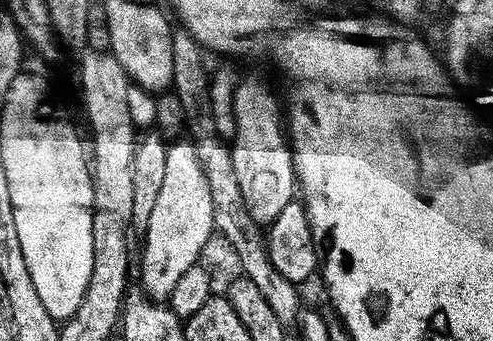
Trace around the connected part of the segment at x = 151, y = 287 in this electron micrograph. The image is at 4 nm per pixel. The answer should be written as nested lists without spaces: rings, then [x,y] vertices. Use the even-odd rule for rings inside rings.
[[[179,139],[167,148],[165,184],[157,195],[153,215],[149,215],[143,237],[143,258],[139,261],[141,288],[152,301],[166,302],[181,275],[200,264],[203,248],[216,232],[213,223],[213,195],[205,183],[205,171],[197,159],[197,151],[190,140]]]

